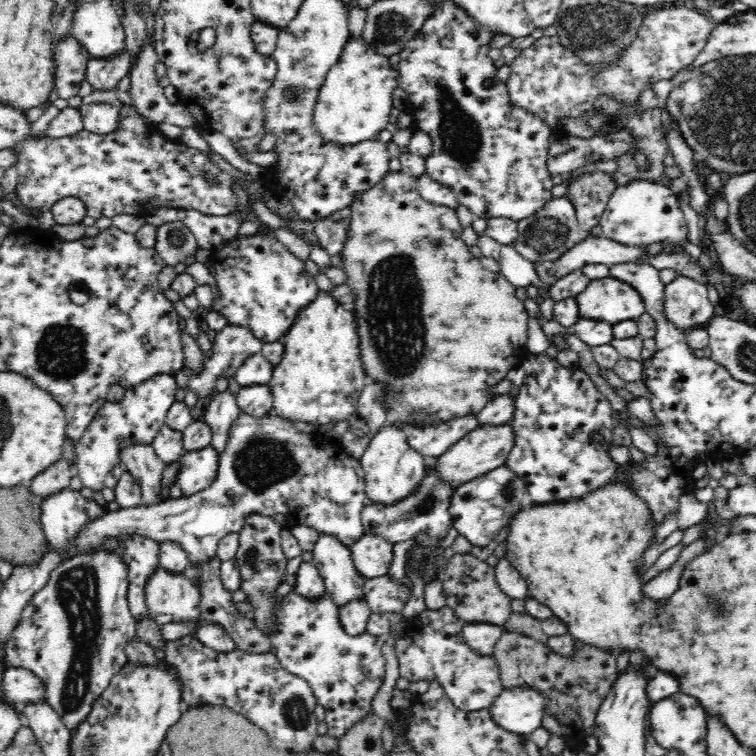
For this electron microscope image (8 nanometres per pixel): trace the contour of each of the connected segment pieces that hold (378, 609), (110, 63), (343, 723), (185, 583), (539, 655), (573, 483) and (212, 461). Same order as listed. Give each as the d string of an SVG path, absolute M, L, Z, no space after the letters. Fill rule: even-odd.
M386 575L366 580L363 592L371 613L402 612L409 596L406 595L406 588L389 580Z
M124 50L120 56L108 60L92 58L88 60L85 80L93 91L112 92L118 89L118 84L124 76L129 76L130 68L131 58L127 50Z
M293 591L282 597L282 600L280 609L277 611L279 615L277 617L278 632L272 632L272 636L270 636L276 659L286 672L303 678L310 685L313 695L317 699L317 704L326 710L327 731L325 736L339 741L350 730L360 725L365 717L374 715L372 702L374 702L374 696L376 696L376 692L385 678L385 660L382 657L381 647L386 641L386 636L372 636L368 633L356 637L348 636L340 627L338 607L326 594L322 599L308 600Z
M159 567L148 582L145 594L151 618L160 626L170 622L190 624L201 618L201 590L190 581L187 572L170 574L168 570Z
M505 631L492 655L499 666L499 679L503 688L537 690L543 696L543 707L546 709L541 728L552 736L562 737L567 744L566 748L582 751L586 746L586 738L595 736L595 720L600 704L619 675L616 655L575 639L574 654L563 656L553 652L545 644L528 639L528 636Z
M548 352L527 357L521 366L526 377L518 390L514 400L514 412L508 422L514 435L514 442L504 465L522 479L533 504L575 499L599 486L618 483L622 467L614 464L605 451L607 444L613 443L611 430L617 424L610 418L612 408L608 399L579 368L574 373L567 371L556 362L556 359L552 360ZM598 433L604 435L606 441L604 448L594 439Z
M211 447L185 452L179 459L175 482L184 497L208 488L217 475L219 456Z

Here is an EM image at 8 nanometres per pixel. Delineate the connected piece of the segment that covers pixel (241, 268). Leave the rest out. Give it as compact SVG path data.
M255 234L248 238L236 236L222 249L216 249L207 260L216 275L216 283L222 293L221 299L214 302L214 310L227 318L228 324L247 328L262 343L282 340L298 318L298 314L318 298L318 287L314 277L304 270L302 260L290 253L275 238Z

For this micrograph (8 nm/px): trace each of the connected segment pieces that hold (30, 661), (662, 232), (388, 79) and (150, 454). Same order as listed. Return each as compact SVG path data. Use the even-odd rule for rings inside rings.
M96 552L91 554L77 554L75 557L70 557L60 563L52 572L50 572L50 580L26 602L26 606L22 608L22 614L14 625L10 638L6 643L6 666L14 668L30 669L40 680L46 685L46 700L52 706L52 709L62 717L63 723L70 731L74 730L75 726L88 714L92 708L93 702L107 689L107 686L112 682L112 678L124 668L128 663L125 653L126 646L130 640L135 638L136 622L132 619L130 608L126 599L128 592L128 574L125 564L119 559L119 556L110 554L109 552Z
M634 180L614 190L600 218L603 238L634 249L651 244L665 245L665 250L680 251L689 242L688 222L680 207L680 199L671 187L650 180Z
M352 35L344 45L338 62L328 71L313 113L315 128L327 142L354 146L364 141L374 141L389 124L393 109L394 90L399 87L398 69L387 56L378 54L370 44L362 40L362 35Z
M151 445L128 446L120 457L124 471L128 471L140 487L141 506L154 506L164 502L162 472L165 464L158 458Z

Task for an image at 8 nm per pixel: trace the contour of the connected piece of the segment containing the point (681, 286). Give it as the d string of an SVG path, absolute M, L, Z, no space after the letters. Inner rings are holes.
M682 275L665 284L664 309L675 325L689 330L713 318L717 307L708 300L706 287Z

